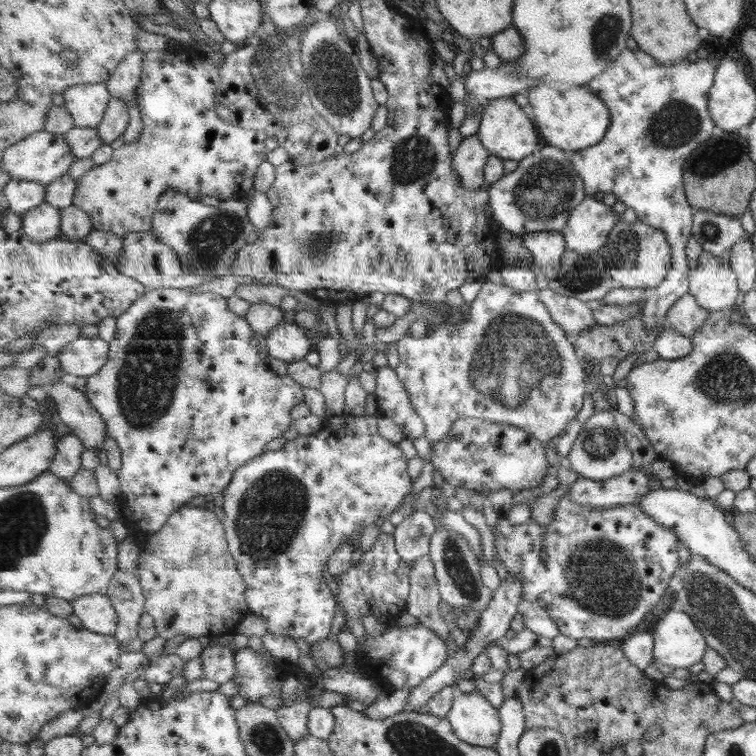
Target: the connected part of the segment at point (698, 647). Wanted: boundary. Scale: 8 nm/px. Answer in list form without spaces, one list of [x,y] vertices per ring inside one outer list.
[[[670,607],[658,620],[653,632],[654,660],[673,668],[693,666],[701,661],[703,650],[708,647],[691,616]]]

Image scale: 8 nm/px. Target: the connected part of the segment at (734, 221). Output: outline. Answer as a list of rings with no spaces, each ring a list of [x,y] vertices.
[[[695,210],[690,235],[700,243],[701,249],[727,261],[728,252],[739,242],[748,241],[738,217],[723,213]]]

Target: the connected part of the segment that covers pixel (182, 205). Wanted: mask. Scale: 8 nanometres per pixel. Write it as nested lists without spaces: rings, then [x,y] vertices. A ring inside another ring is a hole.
[[[167,189],[158,202],[151,232],[156,232],[160,240],[171,245],[189,273],[199,273],[208,277],[221,277],[236,273],[240,268],[237,252],[256,241],[258,234],[249,217],[247,202],[237,197],[220,201],[219,205],[208,206],[195,201],[187,193]]]

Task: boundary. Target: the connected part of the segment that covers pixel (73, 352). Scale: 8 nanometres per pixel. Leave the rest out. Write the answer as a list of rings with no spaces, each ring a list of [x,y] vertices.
[[[79,337],[75,342],[67,344],[59,359],[65,373],[88,378],[107,365],[110,355],[110,342],[101,337]]]

